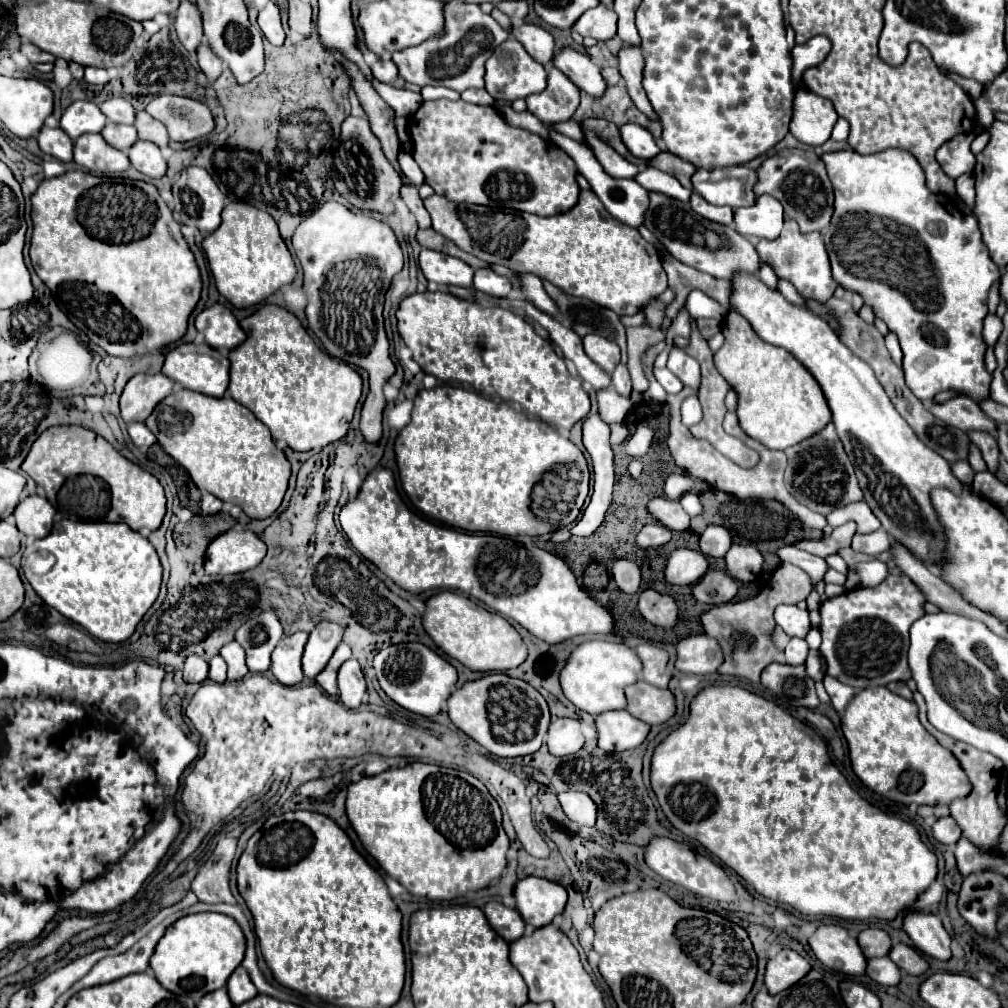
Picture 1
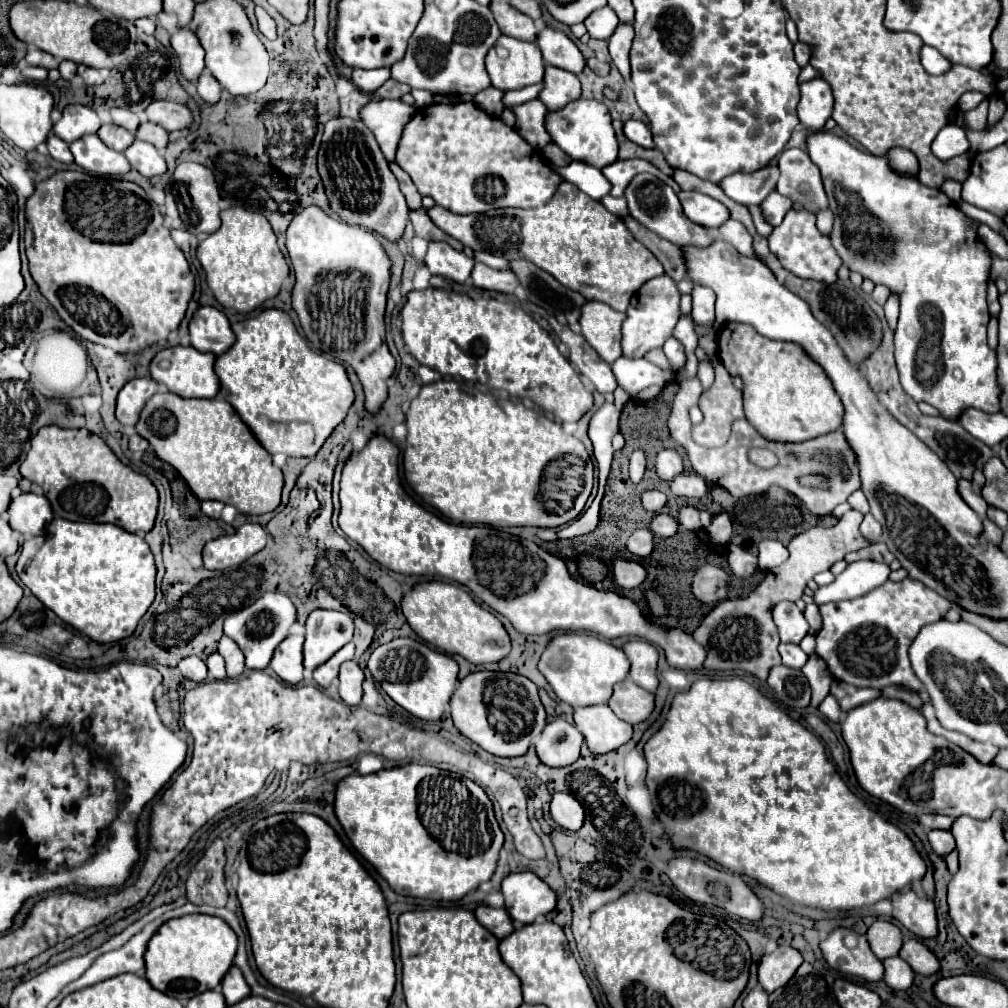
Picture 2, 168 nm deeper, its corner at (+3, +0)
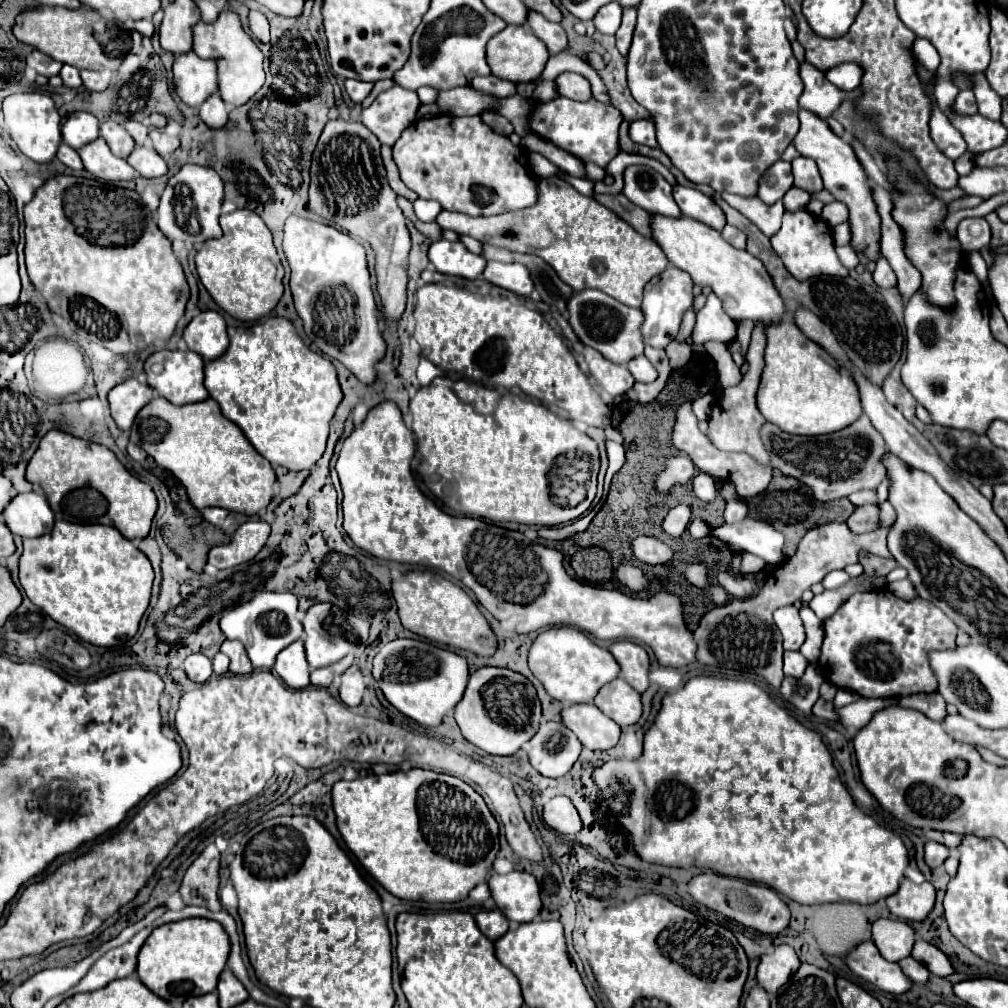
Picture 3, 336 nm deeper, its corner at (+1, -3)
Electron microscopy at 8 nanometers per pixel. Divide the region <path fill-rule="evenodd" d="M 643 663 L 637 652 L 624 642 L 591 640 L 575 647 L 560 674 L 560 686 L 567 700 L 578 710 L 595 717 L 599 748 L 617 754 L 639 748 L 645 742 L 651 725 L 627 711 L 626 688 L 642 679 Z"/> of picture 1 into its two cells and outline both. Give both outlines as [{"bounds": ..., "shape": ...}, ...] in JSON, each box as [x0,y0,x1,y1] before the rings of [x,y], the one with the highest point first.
[{"bounds":[560,640,643,717],"shape":[[[591,640],[575,647],[560,674],[560,686],[567,700],[578,710],[599,717],[602,712],[626,710],[626,688],[642,679],[643,663],[624,642]]]},{"bounds":[595,710,651,754],"shape":[[[613,710],[595,717],[599,748],[617,754],[639,748],[645,742],[651,725],[638,720],[629,711]]]}]

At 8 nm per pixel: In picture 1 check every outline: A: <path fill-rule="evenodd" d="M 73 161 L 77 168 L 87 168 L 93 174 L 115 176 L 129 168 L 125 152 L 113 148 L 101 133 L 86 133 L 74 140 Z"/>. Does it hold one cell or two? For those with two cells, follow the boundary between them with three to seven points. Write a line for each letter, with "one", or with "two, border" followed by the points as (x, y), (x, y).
A: one

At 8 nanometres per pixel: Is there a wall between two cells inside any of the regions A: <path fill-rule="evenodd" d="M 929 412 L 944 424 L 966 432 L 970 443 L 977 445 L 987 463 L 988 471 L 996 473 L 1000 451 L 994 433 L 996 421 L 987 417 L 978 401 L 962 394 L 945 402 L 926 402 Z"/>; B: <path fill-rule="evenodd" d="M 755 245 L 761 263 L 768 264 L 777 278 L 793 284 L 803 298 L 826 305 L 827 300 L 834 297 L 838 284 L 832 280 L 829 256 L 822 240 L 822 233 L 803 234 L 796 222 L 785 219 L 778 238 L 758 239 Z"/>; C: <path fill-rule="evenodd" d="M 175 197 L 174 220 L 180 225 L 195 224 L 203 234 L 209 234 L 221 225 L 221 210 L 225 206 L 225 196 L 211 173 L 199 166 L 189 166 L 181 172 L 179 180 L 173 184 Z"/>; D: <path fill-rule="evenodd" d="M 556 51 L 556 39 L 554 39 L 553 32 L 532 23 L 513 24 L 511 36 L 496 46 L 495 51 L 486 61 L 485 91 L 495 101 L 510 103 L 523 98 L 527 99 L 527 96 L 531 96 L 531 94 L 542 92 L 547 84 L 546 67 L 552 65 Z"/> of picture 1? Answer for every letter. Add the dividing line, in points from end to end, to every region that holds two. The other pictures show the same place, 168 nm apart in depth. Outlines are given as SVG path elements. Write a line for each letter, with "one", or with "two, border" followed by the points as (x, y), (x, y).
A: two, border (965, 431), (984, 429), (993, 433)
B: one
C: one
D: two, border (511, 36), (528, 52), (545, 67)

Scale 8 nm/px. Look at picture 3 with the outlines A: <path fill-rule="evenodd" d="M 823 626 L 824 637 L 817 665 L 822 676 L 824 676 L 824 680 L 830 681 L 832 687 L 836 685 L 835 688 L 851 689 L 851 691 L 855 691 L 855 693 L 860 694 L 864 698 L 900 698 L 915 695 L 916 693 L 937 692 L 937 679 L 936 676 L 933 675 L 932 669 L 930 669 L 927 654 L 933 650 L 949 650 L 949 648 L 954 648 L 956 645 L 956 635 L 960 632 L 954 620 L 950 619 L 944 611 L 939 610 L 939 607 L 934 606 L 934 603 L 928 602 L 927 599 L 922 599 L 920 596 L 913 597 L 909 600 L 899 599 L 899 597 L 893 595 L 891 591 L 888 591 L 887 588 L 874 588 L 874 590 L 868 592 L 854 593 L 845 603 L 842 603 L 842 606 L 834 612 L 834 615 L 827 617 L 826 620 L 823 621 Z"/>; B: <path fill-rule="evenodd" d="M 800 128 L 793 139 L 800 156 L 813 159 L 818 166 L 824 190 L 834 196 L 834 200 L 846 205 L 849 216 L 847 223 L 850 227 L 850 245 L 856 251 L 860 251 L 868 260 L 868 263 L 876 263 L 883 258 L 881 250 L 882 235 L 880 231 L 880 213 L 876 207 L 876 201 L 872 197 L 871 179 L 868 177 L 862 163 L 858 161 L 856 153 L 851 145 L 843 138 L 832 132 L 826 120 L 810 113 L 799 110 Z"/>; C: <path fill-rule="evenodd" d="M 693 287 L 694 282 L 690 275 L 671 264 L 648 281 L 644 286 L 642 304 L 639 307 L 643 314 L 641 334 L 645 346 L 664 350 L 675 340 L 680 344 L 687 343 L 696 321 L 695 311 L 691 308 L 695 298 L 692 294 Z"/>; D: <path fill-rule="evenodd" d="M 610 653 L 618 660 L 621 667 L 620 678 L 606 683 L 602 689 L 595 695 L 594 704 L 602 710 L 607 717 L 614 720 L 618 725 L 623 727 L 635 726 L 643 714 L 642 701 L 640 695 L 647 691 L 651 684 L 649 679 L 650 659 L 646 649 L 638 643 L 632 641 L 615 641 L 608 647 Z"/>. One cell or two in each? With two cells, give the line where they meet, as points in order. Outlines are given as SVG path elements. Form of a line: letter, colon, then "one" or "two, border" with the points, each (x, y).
A: one
B: one
C: two, border (691, 308), (683, 314), (675, 339)
D: two, border (620, 678), (623, 678), (641, 693)

